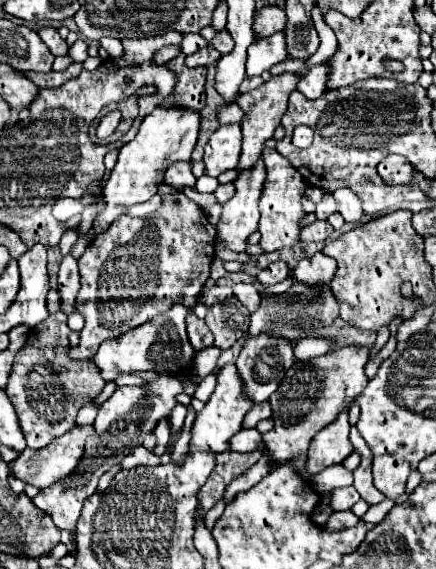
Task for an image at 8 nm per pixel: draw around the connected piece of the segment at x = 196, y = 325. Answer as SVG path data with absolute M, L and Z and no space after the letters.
M190 312L186 316L186 328L188 328L188 338L190 338L190 344L194 350L200 350L200 348L208 348L214 344L214 336L212 332L208 330L206 322L200 320L194 312Z

